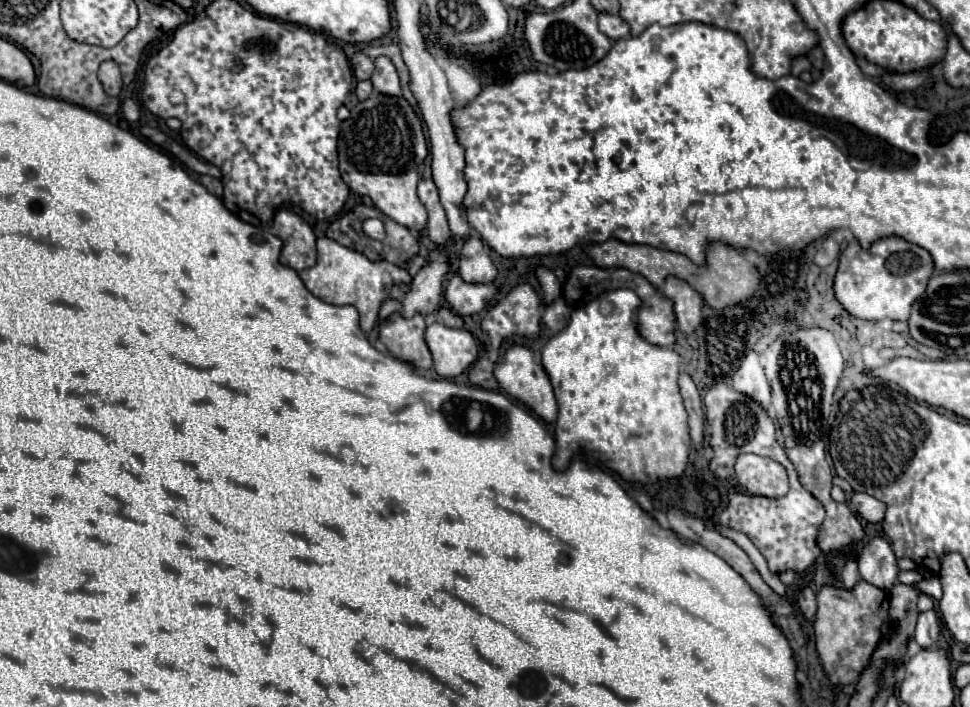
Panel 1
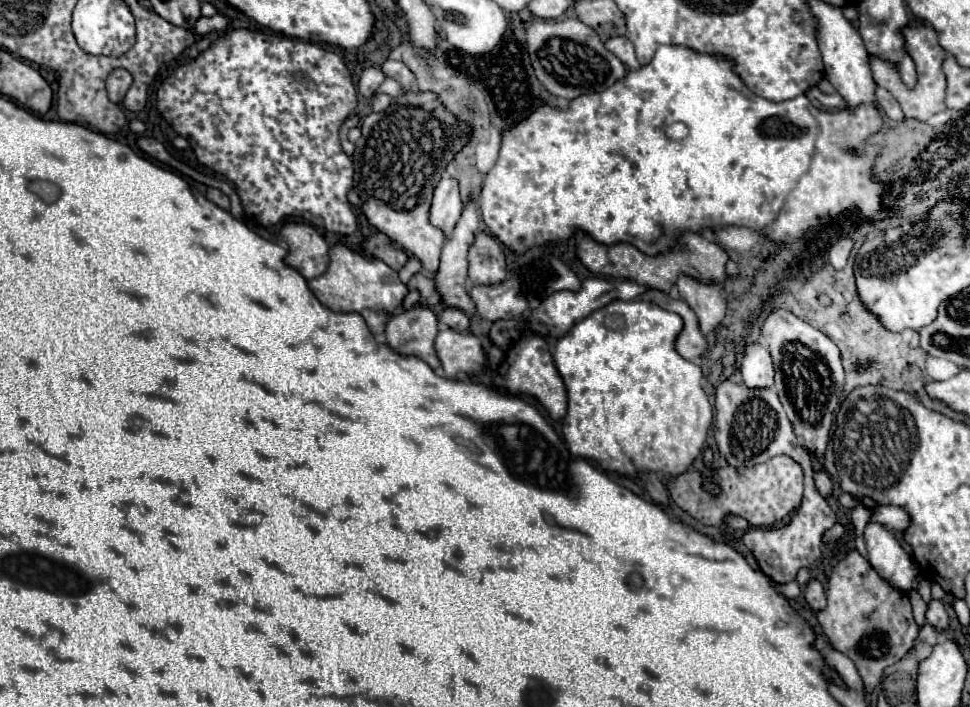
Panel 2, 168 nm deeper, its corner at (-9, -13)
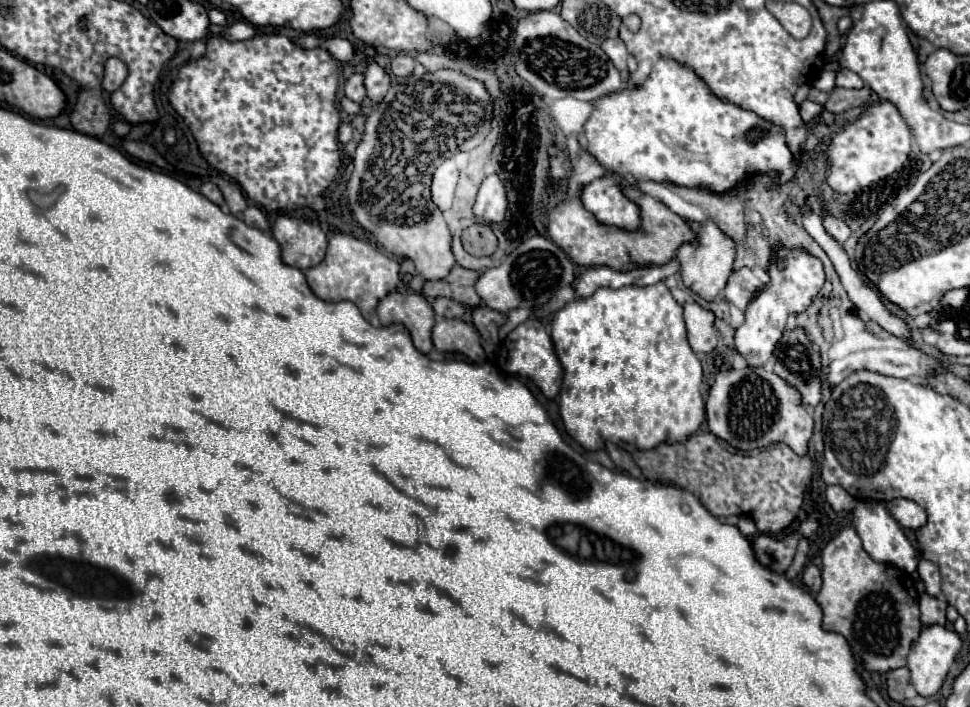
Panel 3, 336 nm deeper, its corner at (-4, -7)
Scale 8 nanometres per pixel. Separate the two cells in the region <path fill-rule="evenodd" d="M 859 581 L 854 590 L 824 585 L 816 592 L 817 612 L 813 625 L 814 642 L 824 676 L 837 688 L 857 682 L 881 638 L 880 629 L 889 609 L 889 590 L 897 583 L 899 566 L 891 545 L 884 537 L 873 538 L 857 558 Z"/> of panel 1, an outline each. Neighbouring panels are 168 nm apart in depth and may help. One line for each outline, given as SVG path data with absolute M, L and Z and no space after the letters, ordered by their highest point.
M884 537L873 538L860 550L857 558L859 580L889 592L897 583L899 566L891 545Z
M859 580L852 591L824 585L816 595L814 642L824 676L837 688L856 683L881 638L880 629L888 615L889 592Z

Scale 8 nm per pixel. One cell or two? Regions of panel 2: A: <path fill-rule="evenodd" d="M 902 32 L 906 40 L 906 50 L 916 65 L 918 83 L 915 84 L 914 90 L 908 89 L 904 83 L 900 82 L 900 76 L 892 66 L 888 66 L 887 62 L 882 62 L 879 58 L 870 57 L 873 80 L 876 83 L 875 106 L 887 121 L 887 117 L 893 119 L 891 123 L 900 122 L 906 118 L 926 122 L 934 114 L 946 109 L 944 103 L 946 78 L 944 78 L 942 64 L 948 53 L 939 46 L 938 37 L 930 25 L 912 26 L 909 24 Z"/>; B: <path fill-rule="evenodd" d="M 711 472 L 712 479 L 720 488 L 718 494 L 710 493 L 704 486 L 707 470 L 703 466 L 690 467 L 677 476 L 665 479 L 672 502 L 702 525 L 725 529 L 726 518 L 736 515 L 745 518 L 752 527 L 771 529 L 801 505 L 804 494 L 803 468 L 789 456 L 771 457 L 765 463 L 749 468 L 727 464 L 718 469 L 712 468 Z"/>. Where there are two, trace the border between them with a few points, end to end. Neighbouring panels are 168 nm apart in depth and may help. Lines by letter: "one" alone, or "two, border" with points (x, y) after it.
A: two, border (876, 86), (882, 86), (896, 100), (906, 117)
B: one

